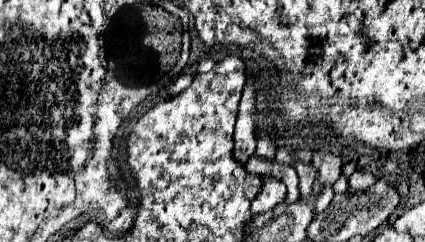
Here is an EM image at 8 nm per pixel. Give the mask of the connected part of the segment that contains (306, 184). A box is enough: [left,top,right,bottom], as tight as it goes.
[295,162,317,198]

